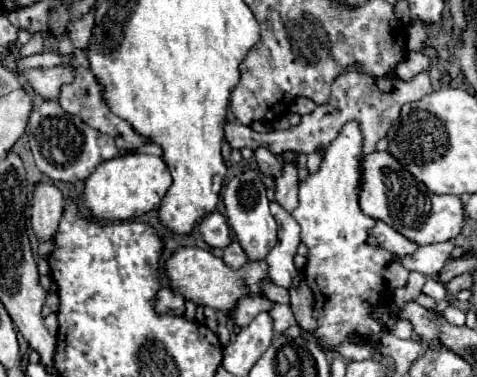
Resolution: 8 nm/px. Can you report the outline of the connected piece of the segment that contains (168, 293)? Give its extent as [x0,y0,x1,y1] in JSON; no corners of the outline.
[154,289,184,315]

